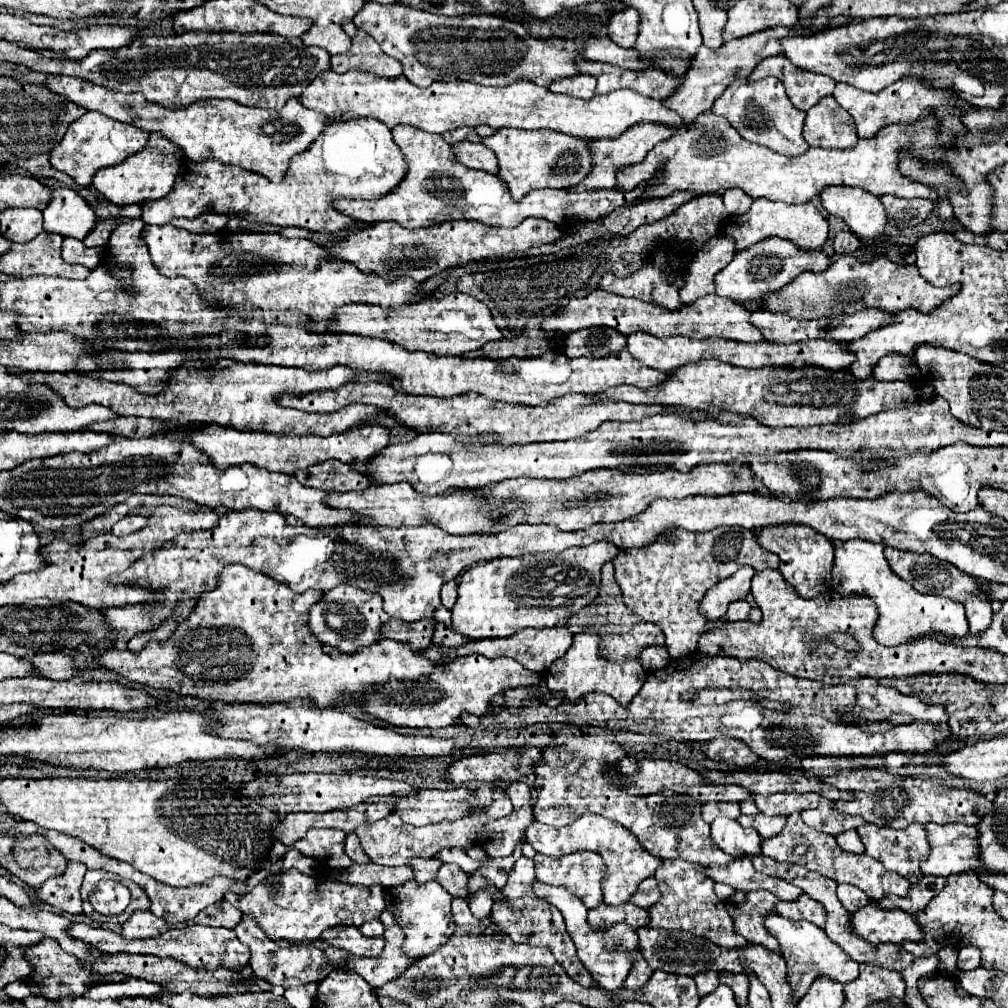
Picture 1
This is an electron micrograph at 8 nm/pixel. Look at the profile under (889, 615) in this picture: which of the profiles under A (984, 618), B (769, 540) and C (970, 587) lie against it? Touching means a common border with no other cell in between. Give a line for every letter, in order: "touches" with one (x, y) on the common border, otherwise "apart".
A: touches (966, 618)
B: touches (832, 568)
C: touches (912, 586)

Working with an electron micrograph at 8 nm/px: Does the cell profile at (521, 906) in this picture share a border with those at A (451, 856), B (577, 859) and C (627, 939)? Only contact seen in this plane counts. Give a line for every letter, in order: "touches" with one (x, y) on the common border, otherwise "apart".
A: apart
B: touches (534, 868)
C: touches (565, 930)

